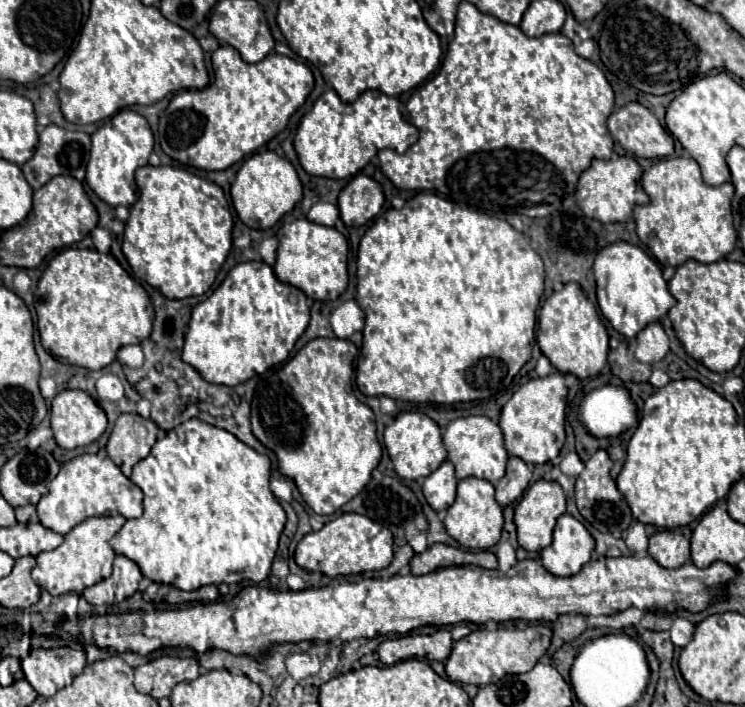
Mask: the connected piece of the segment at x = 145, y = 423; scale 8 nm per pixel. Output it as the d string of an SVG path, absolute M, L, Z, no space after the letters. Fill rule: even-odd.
M123 413L107 443L107 453L111 461L123 471L123 475L131 475L131 469L137 461L145 459L157 441L159 427L151 419L143 419L141 415Z

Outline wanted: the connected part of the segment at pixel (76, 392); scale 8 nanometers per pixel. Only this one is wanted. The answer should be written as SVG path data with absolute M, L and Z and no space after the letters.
M65 389L51 403L51 429L61 449L97 441L107 427L105 411L81 389Z

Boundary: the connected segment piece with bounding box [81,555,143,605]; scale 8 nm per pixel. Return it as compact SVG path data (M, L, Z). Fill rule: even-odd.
M117 555L111 577L87 587L81 595L91 605L117 605L137 591L141 579L143 573L139 571L139 567L125 555Z

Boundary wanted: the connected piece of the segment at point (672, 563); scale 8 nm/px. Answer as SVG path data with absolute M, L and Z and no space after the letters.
M657 531L649 537L649 555L661 567L681 567L689 561L689 541L677 531Z

